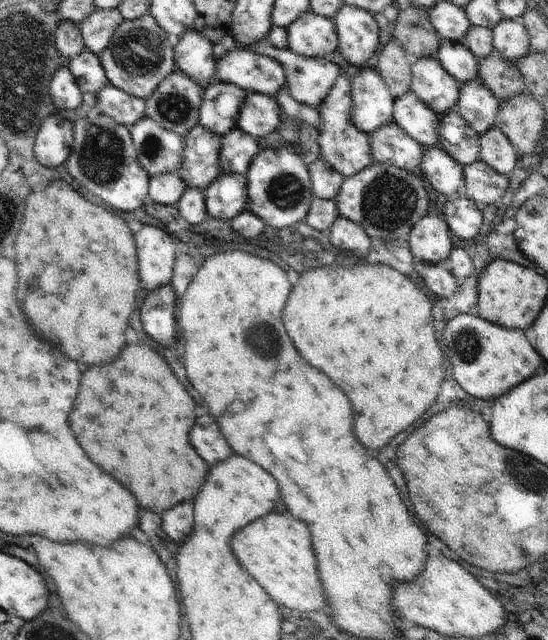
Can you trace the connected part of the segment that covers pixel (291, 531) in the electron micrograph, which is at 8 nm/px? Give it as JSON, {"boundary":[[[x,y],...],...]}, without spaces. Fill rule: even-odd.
{"boundary":[[[266,514],[260,520],[243,526],[230,540],[232,552],[240,566],[268,592],[268,596],[282,606],[306,612],[324,608],[322,588],[318,586],[316,560],[310,544],[310,532],[306,524],[286,514]]]}

